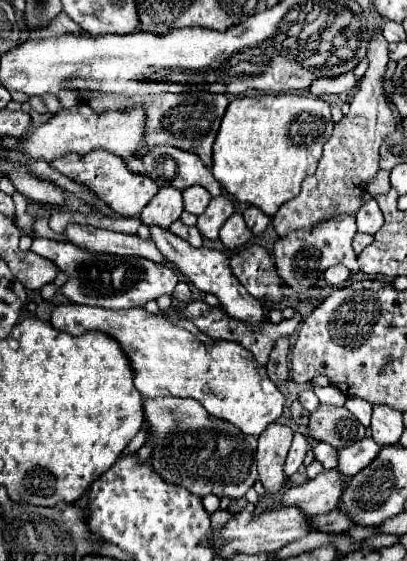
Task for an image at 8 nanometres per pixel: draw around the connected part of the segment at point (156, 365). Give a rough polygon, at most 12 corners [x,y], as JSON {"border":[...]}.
{"border":[[67,303],[57,331],[111,335],[141,397],[197,399],[255,437],[283,393],[245,347],[141,307]]}

